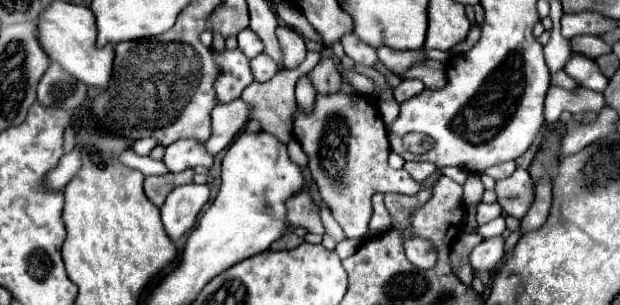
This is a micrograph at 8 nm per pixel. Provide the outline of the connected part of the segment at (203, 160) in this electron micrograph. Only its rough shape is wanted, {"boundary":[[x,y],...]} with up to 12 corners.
{"boundary":[[196,139],[166,147],[164,165],[180,173],[198,165],[212,157]]}

